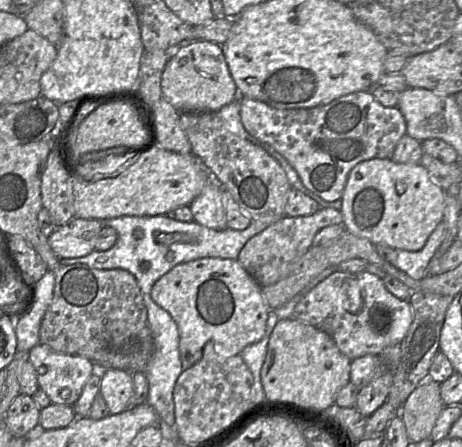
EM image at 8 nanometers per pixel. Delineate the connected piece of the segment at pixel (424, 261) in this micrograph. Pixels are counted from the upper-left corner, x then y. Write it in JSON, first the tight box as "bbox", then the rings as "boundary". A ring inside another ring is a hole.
{"bbox":[393,222,446,280],"boundary":[[[442,222],[435,228],[421,250],[417,252],[398,250],[393,266],[405,272],[414,280],[426,277],[426,268],[433,255],[443,243],[445,233],[446,226]]]}

